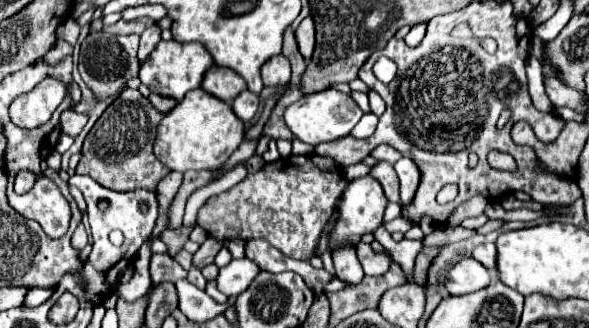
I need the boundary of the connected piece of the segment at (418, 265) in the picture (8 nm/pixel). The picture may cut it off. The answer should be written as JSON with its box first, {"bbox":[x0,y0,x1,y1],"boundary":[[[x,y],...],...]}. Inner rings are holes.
{"bbox":[415,247,437,285],"boundary":[[[435,247],[431,249],[421,249],[421,253],[417,255],[417,261],[415,261],[415,279],[419,285],[425,285],[425,267],[429,267],[429,261],[433,259],[433,255],[437,253]]]}

